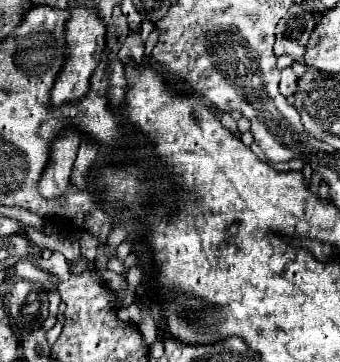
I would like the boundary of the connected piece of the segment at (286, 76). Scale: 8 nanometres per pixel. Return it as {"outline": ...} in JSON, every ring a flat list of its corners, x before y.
{"outline":[[291,68,281,70,281,84,279,84,279,90,281,90,281,94,283,94,285,98,289,98,289,96,295,94,295,90,297,90,297,76,295,76,295,72,293,72]]}

